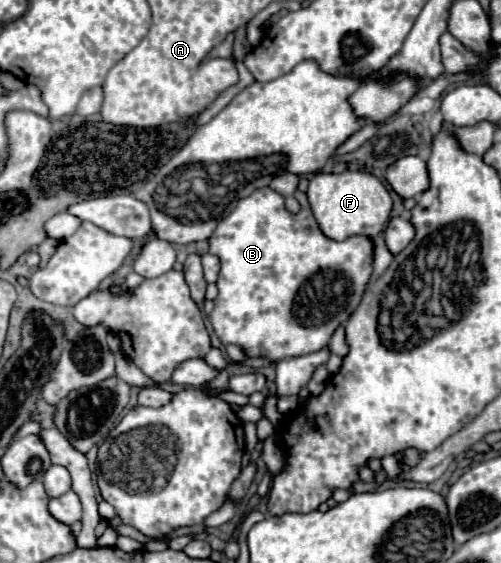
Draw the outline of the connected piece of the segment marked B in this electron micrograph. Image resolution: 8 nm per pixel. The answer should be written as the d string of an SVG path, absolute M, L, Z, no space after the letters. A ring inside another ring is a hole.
M270 187L256 189L252 195L238 201L236 209L218 223L210 237L210 253L220 259L222 269L216 281L218 297L214 299L214 311L208 317L224 345L240 345L250 357L280 361L324 349L336 327L346 323L358 307L372 275L372 241L364 235L352 235L342 243L328 239L320 231L306 195L296 191L294 197L300 203L298 213L290 213L284 197Z

